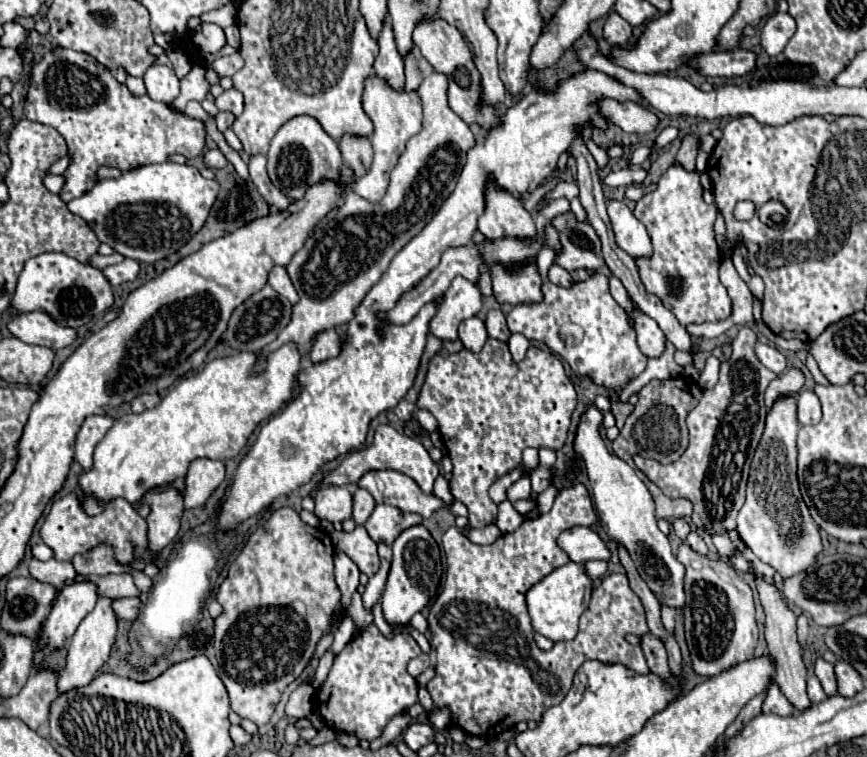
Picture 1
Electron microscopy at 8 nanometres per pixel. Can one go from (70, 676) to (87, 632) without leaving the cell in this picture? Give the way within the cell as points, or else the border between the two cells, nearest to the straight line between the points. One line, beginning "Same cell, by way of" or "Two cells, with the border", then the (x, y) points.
Same cell, by way of (76, 650)

